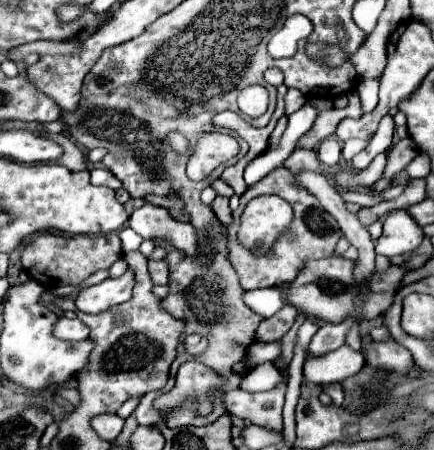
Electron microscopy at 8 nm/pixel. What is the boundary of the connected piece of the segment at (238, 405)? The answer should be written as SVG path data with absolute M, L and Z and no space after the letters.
M286 383L266 393L248 393L242 389L228 391L224 393L224 403L228 413L234 413L240 419L248 419L252 425L280 433L284 391L286 391Z

